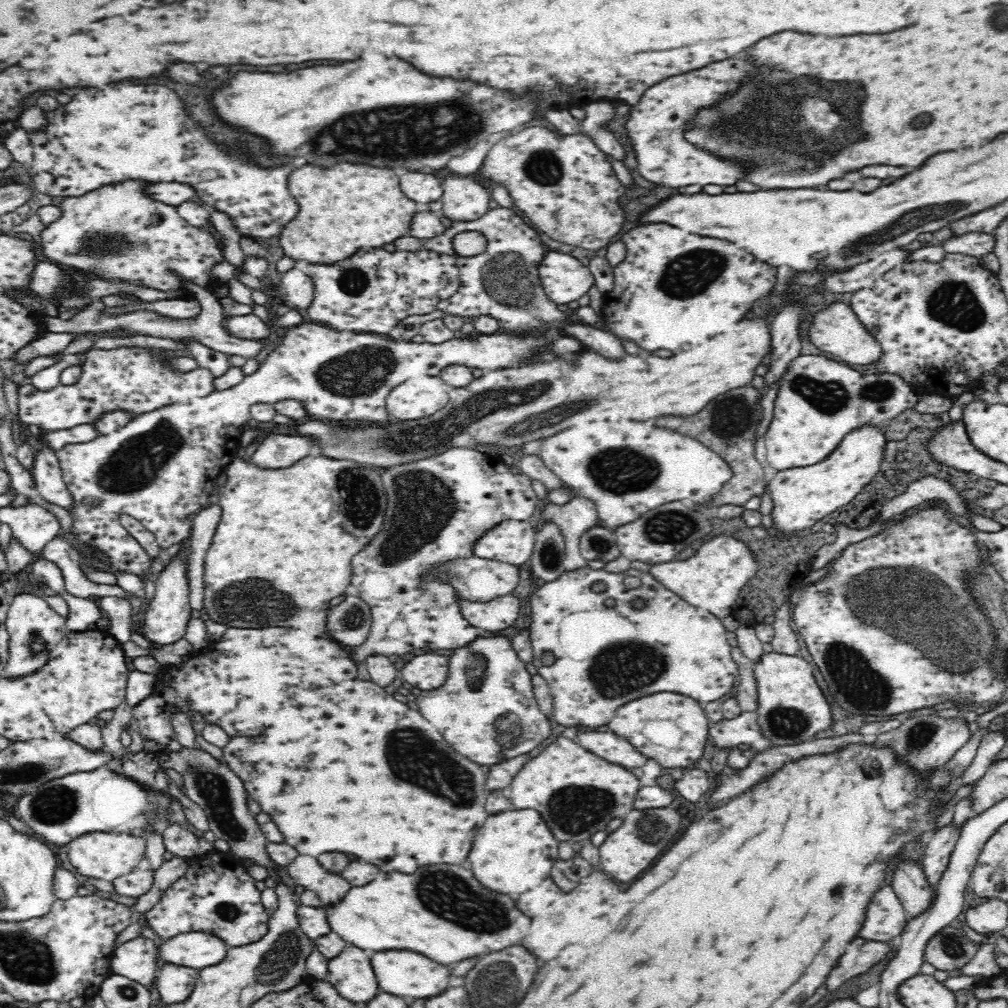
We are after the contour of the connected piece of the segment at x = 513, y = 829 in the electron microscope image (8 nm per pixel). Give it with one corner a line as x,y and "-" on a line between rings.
533,808
508,809
488,815
484,826
476,834
474,848
470,852
468,868
476,874
486,888
508,894
516,898
519,908
528,915
530,921
559,900
565,893
556,885
550,874
558,854
558,840
550,832
548,824
542,820
540,811

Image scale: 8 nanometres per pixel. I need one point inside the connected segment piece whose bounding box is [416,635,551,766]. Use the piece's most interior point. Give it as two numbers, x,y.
486,669

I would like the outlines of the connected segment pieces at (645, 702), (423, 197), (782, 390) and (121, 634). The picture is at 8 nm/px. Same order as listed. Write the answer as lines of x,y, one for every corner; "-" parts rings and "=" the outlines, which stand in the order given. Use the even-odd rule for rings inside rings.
658,692
654,696
632,700
632,704
620,706
616,710
616,716
608,724
612,732
628,738
634,748
646,758
656,760
662,768
676,769
688,768
704,756
710,727
703,704
676,692
=
410,172
410,174
400,176
400,188
404,196
414,202
436,202
443,193
441,183
422,172
=
798,356
788,366
774,398
774,417
764,435
766,462
778,471
816,464
857,425
897,418
916,408
921,395
895,373
862,374
826,356
=
103,596
98,600
98,606
103,616
109,619
109,634
121,644
130,640
132,605
128,599
120,596

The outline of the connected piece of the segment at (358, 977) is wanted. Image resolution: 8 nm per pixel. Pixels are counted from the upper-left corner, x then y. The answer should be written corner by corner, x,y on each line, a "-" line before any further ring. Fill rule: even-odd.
349,944
340,956
329,960
327,981
350,1003
364,1006
380,995
371,959
356,945

